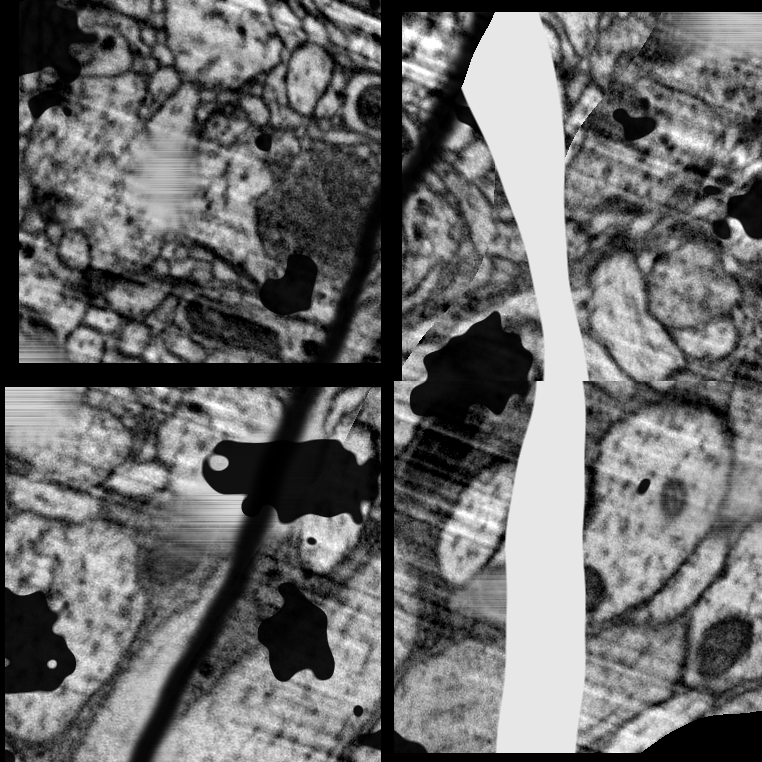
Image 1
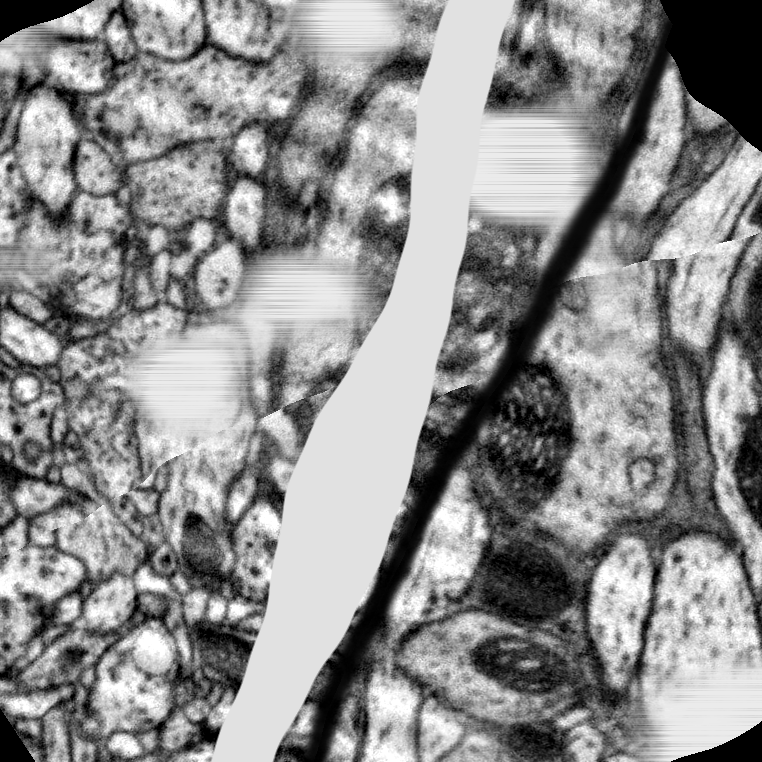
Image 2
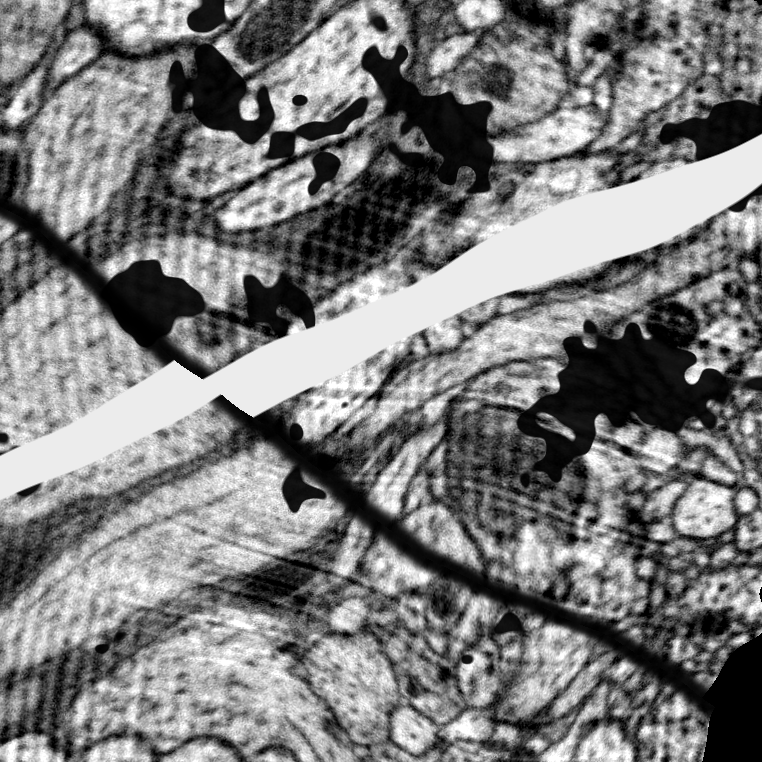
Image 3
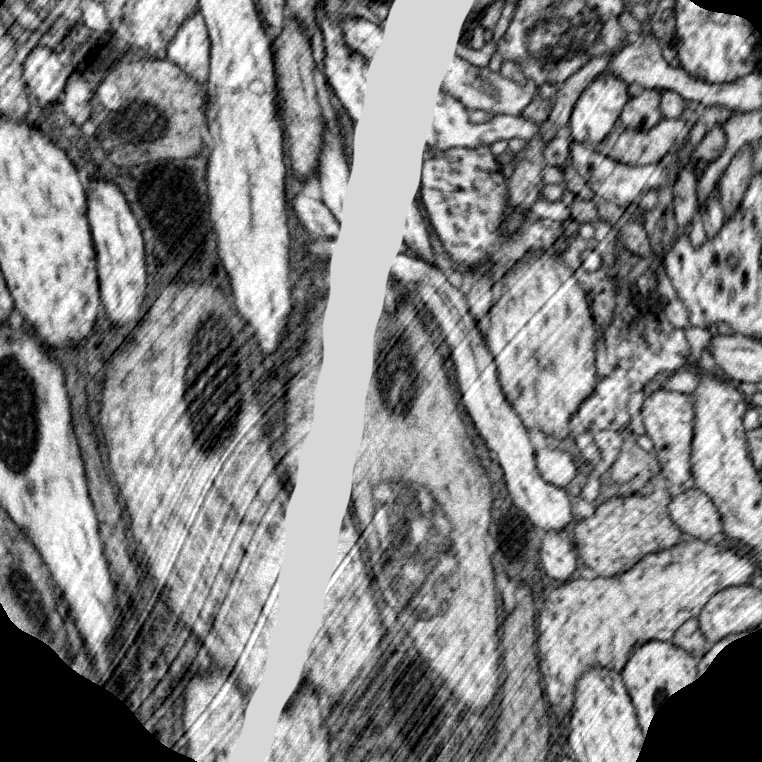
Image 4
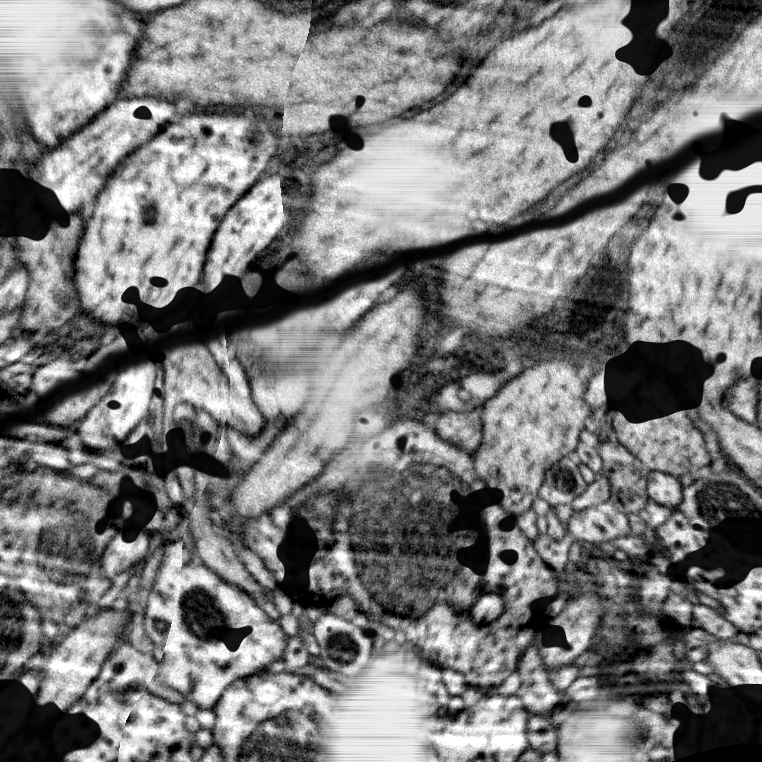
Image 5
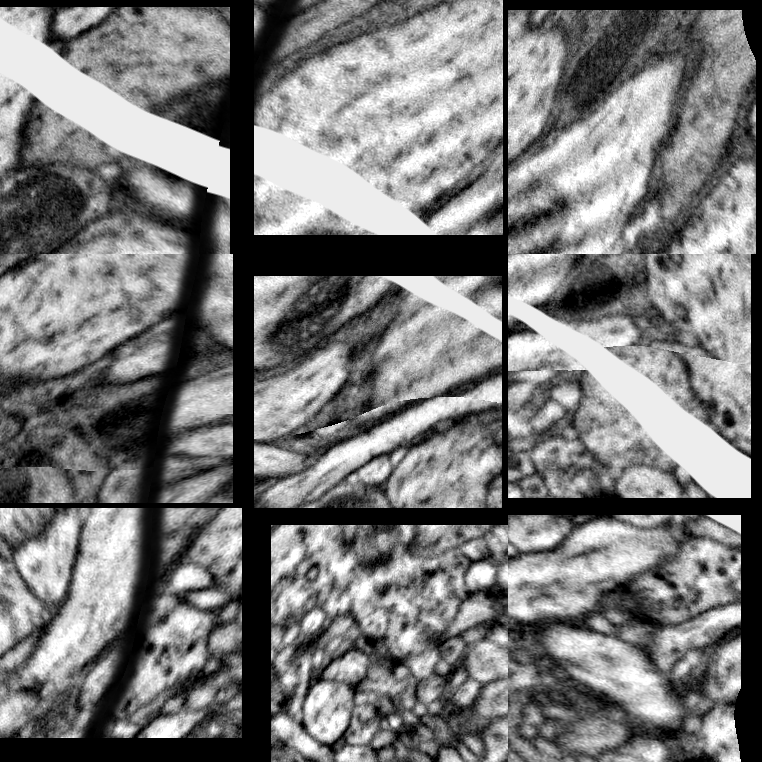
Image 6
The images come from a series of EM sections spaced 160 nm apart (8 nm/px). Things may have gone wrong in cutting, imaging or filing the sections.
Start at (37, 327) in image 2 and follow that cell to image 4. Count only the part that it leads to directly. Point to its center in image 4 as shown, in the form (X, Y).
(743, 357)

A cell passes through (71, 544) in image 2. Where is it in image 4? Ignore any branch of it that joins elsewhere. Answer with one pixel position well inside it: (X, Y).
(662, 138)

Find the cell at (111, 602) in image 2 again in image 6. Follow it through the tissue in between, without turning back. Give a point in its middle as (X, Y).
(327, 709)

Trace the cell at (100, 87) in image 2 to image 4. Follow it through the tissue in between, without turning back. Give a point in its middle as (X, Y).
(728, 609)

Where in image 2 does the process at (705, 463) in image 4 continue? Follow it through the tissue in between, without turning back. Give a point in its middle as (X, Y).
(47, 138)

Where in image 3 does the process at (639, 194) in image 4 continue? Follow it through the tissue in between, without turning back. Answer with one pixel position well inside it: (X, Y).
(660, 506)

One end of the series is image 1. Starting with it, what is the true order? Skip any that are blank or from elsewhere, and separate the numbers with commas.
1, 5, 3, 6, 4, 2

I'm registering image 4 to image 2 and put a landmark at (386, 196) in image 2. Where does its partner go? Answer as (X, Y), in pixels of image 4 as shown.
(446, 569)

